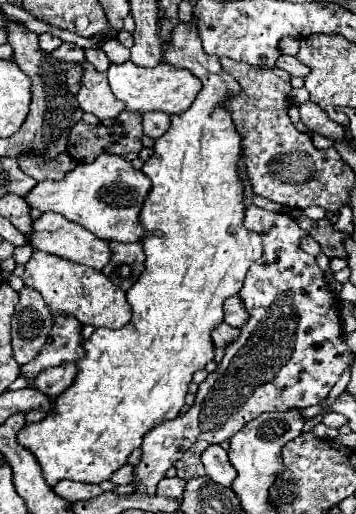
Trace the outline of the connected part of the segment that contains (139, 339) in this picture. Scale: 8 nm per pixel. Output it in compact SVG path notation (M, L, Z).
M197 20L179 22L161 48L161 62L193 72L203 82L203 88L189 110L171 116L169 130L155 140L153 156L141 168L151 180L151 190L141 208L139 224L153 234L141 238L145 270L127 290L127 302L133 308L131 322L119 330L95 330L93 336L83 342L87 356L77 362L77 380L67 392L57 396L55 412L37 424L27 424L19 432L19 444L35 454L49 486L55 486L61 478L73 478L87 484L111 480L111 474L141 446L147 430L179 416L193 374L215 358L211 332L223 322L223 302L229 296L239 294L249 266L261 256L261 236L243 226L243 182L237 170L237 162L243 154L243 138L235 130L231 110L225 104L241 94L243 88L231 74L223 72L217 56L211 56L201 48Z

